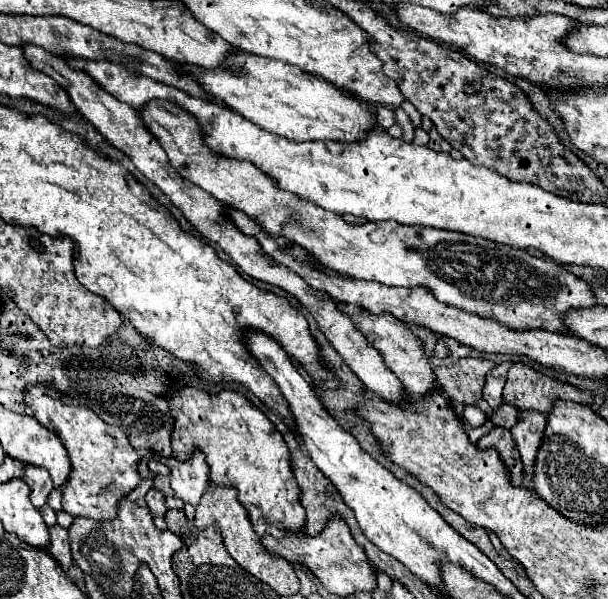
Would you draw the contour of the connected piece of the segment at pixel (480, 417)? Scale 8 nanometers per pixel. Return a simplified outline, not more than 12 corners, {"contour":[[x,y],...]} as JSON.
{"contour":[[464,405],[462,415],[472,428],[487,420],[478,407]]}

